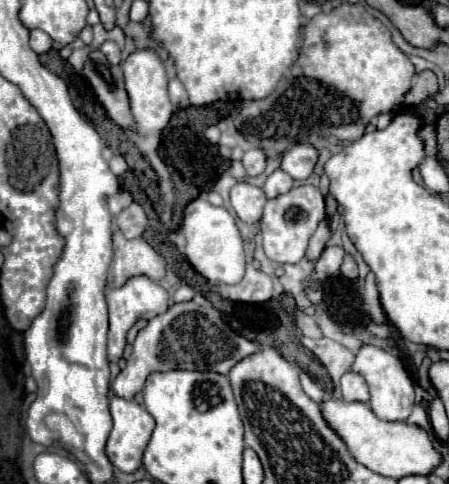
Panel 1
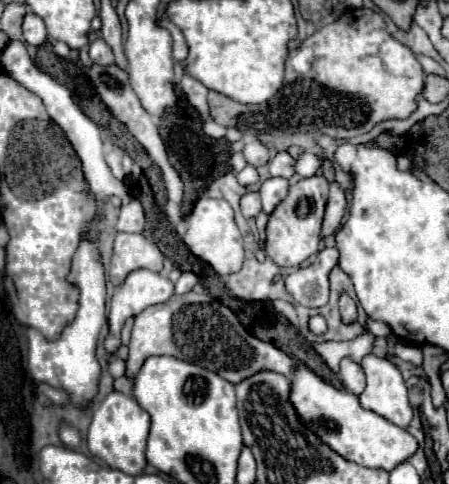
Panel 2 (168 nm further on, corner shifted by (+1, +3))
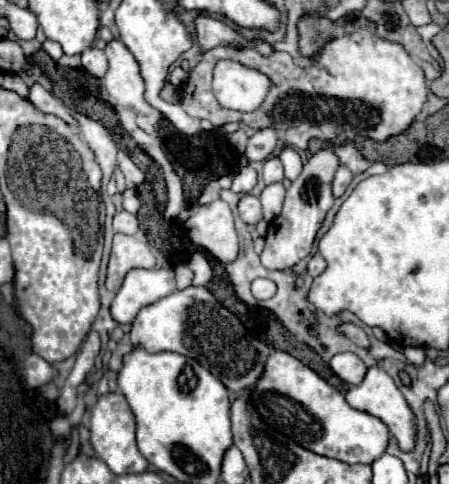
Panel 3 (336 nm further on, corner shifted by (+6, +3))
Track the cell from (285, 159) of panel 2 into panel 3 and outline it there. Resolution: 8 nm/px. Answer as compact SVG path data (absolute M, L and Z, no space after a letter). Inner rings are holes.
M271 157L263 163L263 181L265 181L265 185L283 181L283 165L281 165L279 157Z

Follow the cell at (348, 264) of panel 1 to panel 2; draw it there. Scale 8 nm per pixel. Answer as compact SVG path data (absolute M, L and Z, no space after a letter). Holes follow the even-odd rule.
M348 295L340 297L340 317L342 317L342 323L346 325L356 323L356 303Z

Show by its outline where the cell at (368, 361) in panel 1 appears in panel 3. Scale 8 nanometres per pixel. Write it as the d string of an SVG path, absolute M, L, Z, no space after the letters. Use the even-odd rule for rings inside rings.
M373 365L367 369L367 375L365 379L357 385L357 387L351 387L345 395L347 403L359 411L365 411L365 413L371 413L375 417L379 417L387 427L389 431L397 437L399 441L399 447L403 451L411 451L413 449L413 441L415 441L415 417L405 401L405 397L401 395L399 387L395 385L395 381L379 367L379 365Z

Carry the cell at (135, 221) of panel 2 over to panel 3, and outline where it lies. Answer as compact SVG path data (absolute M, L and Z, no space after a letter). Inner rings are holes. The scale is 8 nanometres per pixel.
M119 211L113 217L113 229L117 233L125 233L125 235L135 235L139 231L139 221L137 215L129 213L129 211Z

